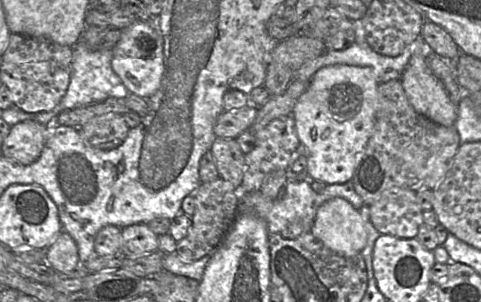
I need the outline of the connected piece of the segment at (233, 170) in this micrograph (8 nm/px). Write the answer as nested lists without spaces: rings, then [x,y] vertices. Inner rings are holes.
[[[216,137],[211,152],[215,157],[219,176],[237,189],[243,179],[245,154],[241,151],[236,139]]]

